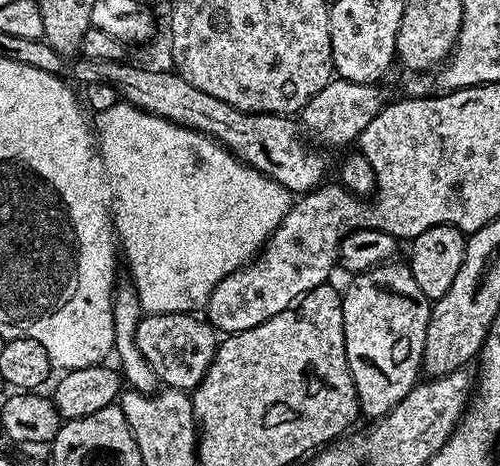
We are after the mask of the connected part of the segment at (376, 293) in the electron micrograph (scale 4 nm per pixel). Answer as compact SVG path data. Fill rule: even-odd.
M384 263L373 269L367 269L361 274L356 274L350 278L351 283L347 289L342 292L342 322L345 323L346 339L346 361L347 369L353 375L355 390L358 393L360 412L369 419L378 419L388 413L397 403L401 401L412 390L415 384L418 384L419 376L422 370L425 335L428 333L428 321L431 318L431 302L428 297L417 286L417 281L411 275L411 268L408 264Z

